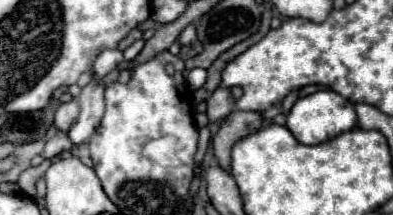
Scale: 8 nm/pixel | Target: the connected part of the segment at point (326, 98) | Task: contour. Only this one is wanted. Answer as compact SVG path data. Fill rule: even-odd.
M331 89L317 91L317 93L311 93L307 97L297 99L287 115L289 131L293 133L293 137L299 143L305 143L305 145L325 143L325 139L333 139L333 137L341 135L341 131L351 131L351 129L355 129L355 125L357 125L355 105Z

